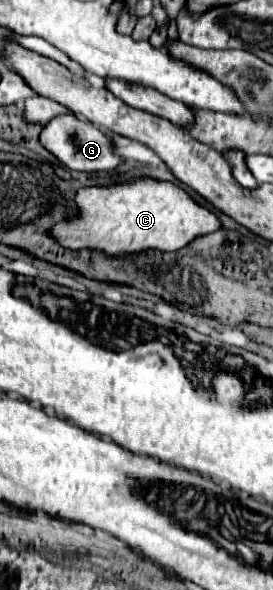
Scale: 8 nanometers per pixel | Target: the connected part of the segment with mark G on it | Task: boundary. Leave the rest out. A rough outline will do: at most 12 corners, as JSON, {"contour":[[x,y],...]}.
{"contour":[[61,114],[39,140],[77,172],[123,162],[113,138],[83,116]]}

